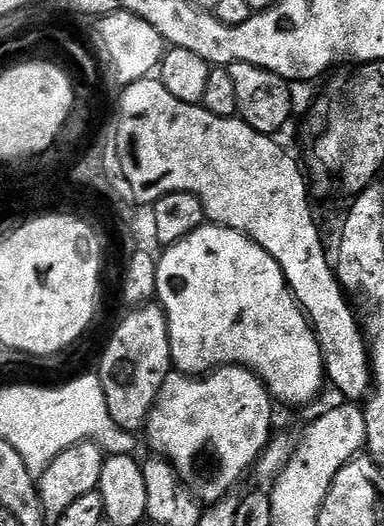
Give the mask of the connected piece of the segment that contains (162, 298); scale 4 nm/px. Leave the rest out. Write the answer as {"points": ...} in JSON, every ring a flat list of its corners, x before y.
{"points":[[204,225,197,228,189,237,181,241,170,244,158,256,157,265,157,289,155,290,155,299,160,307,163,308,167,324,169,325,169,345,171,346,171,362,176,372,184,375,202,375,210,373,217,367,245,367,252,371,256,377,267,386,267,392,271,394,272,400,288,403,295,407,298,403,311,403,325,388,325,376,323,373,323,358,321,357,321,345,317,345,315,330,307,320,307,314,303,311,303,306,298,302,292,291,290,284,287,283,285,273,277,261,261,245,257,245,248,235,242,231,234,231,228,227,218,225]]}

